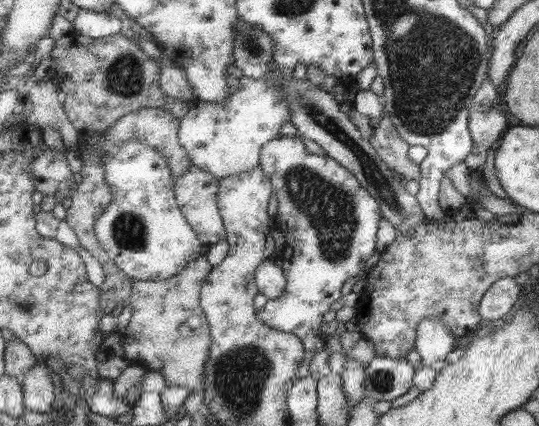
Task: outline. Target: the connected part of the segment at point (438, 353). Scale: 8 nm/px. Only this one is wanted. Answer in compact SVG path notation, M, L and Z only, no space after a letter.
M435 315L421 319L415 327L415 334L413 347L419 354L423 366L435 367L435 361L443 362L445 355L453 347L449 327L445 327L443 321Z

